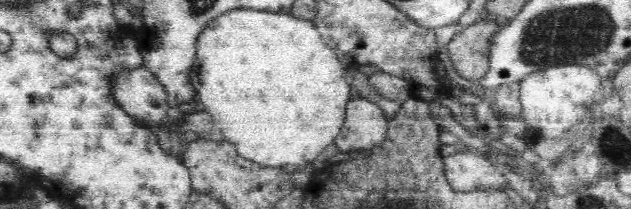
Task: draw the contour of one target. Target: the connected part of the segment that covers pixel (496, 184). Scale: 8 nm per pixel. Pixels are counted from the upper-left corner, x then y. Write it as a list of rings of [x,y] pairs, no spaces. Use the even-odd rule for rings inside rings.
[[[468,150],[443,157],[445,177],[454,190],[503,190],[507,180],[490,161]]]

